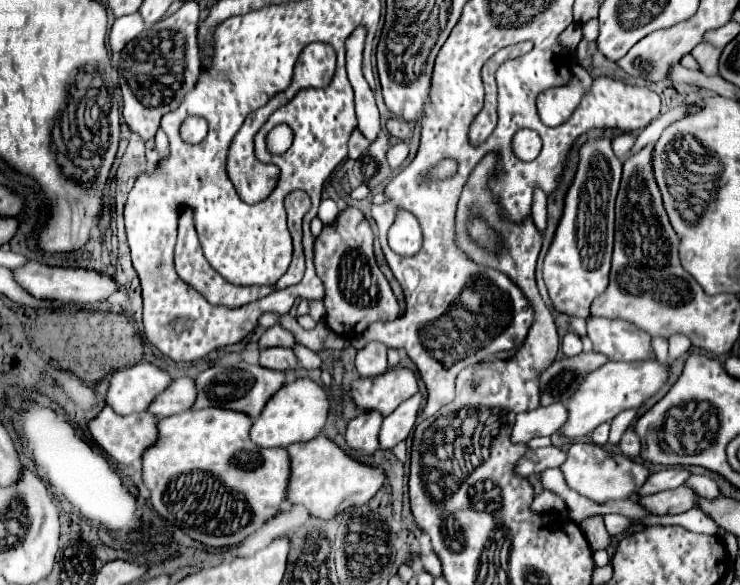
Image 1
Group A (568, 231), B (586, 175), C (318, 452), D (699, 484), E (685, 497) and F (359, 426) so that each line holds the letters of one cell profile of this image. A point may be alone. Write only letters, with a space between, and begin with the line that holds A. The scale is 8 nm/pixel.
A B
C
D
E
F

